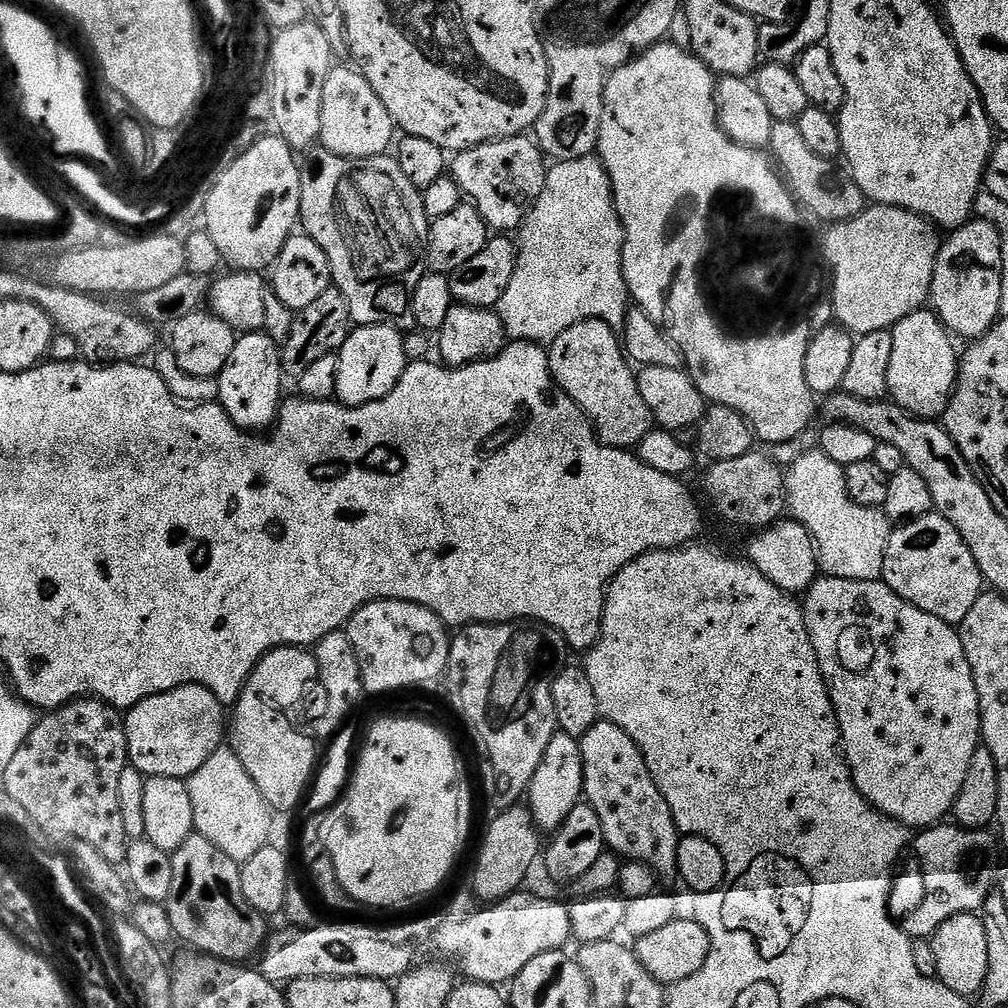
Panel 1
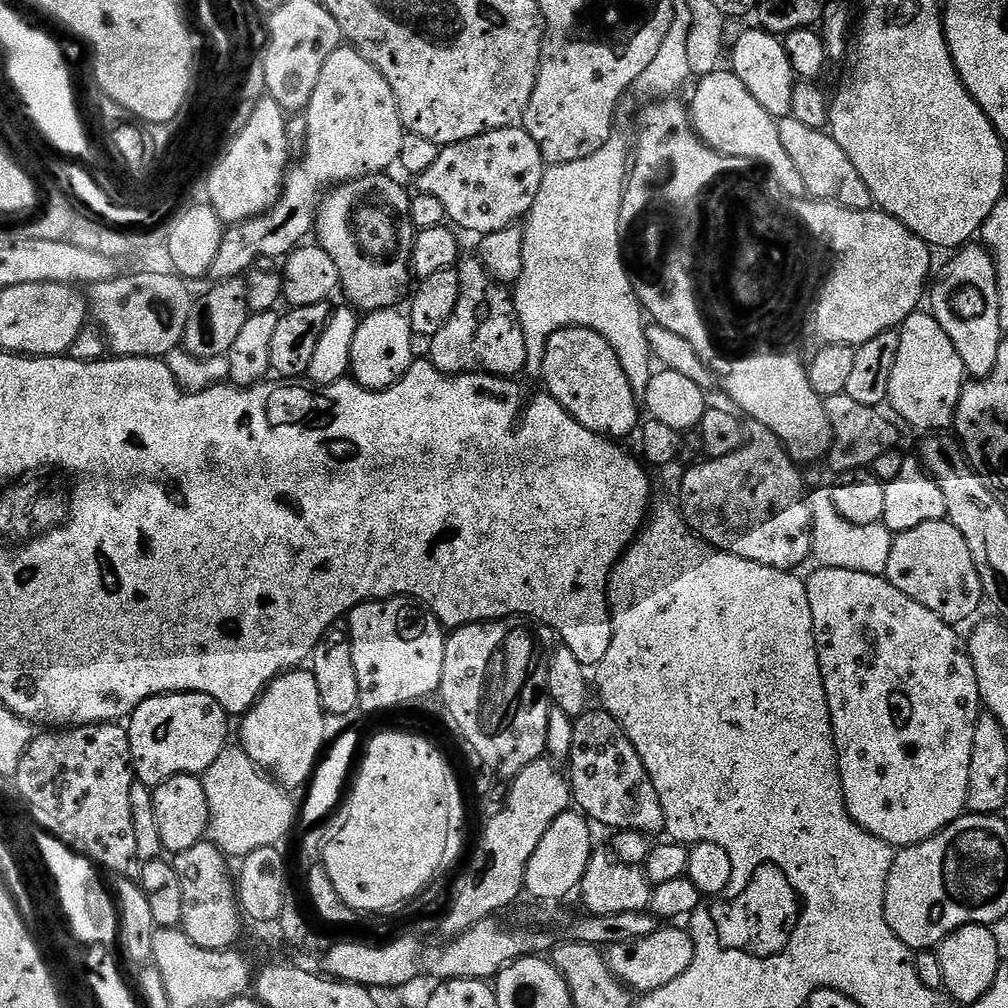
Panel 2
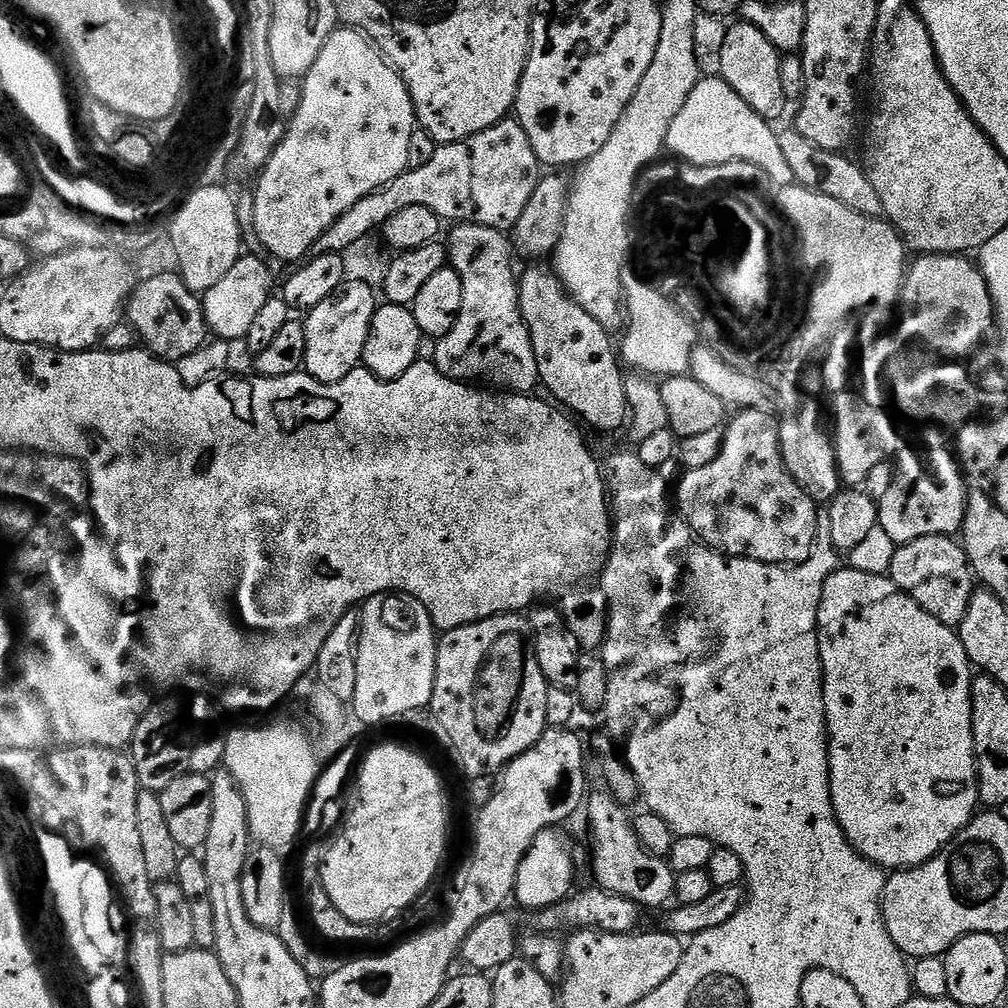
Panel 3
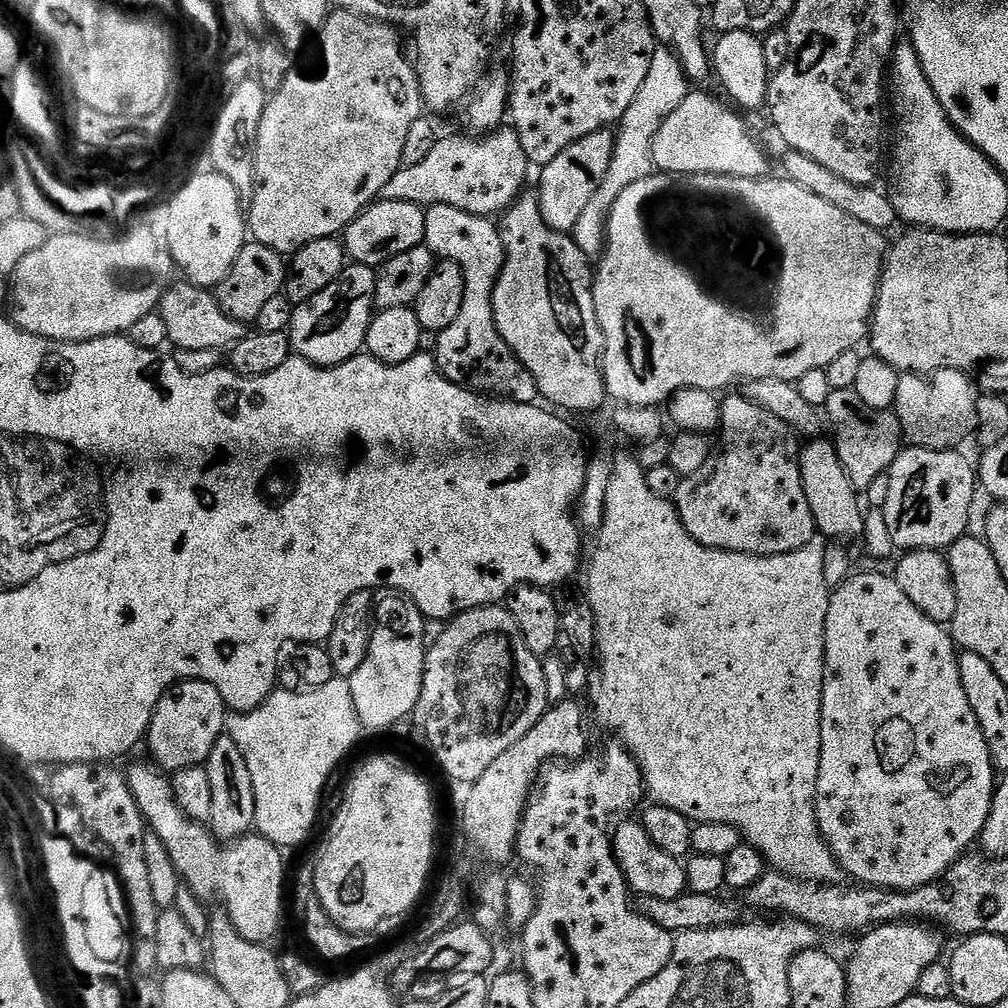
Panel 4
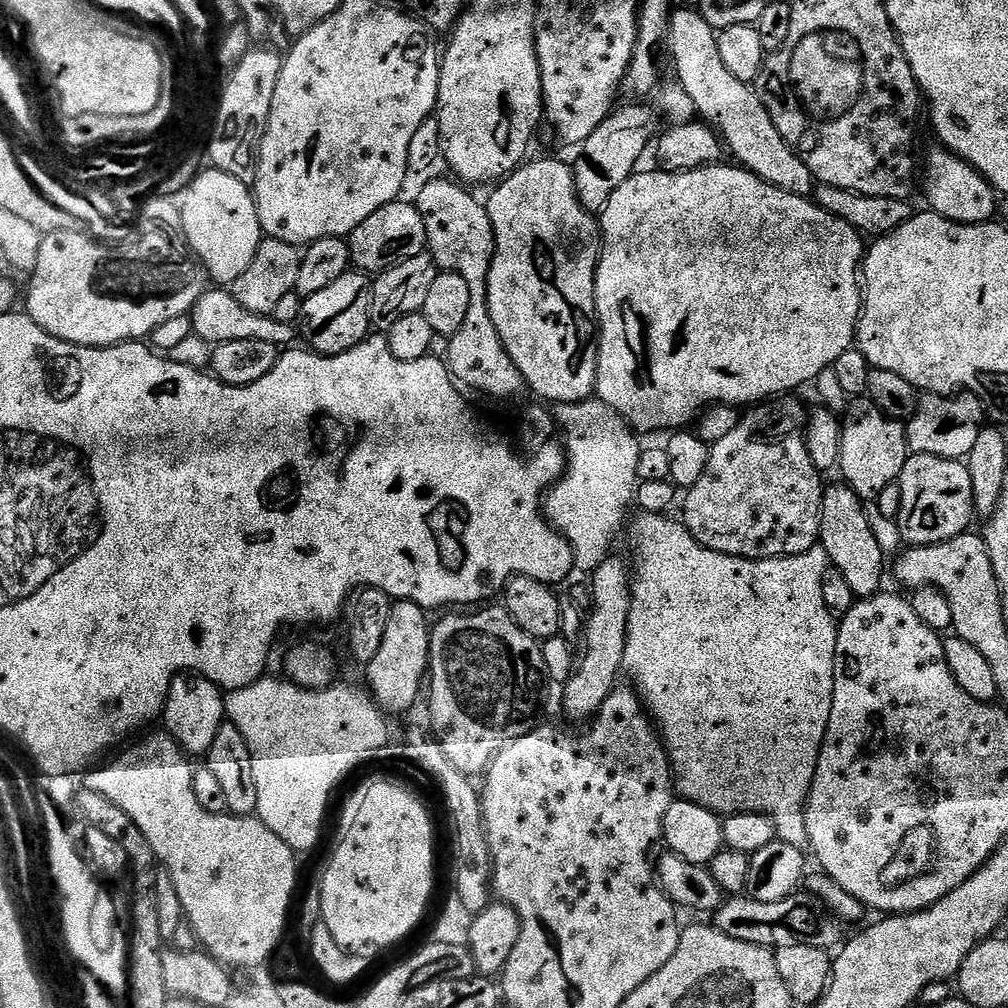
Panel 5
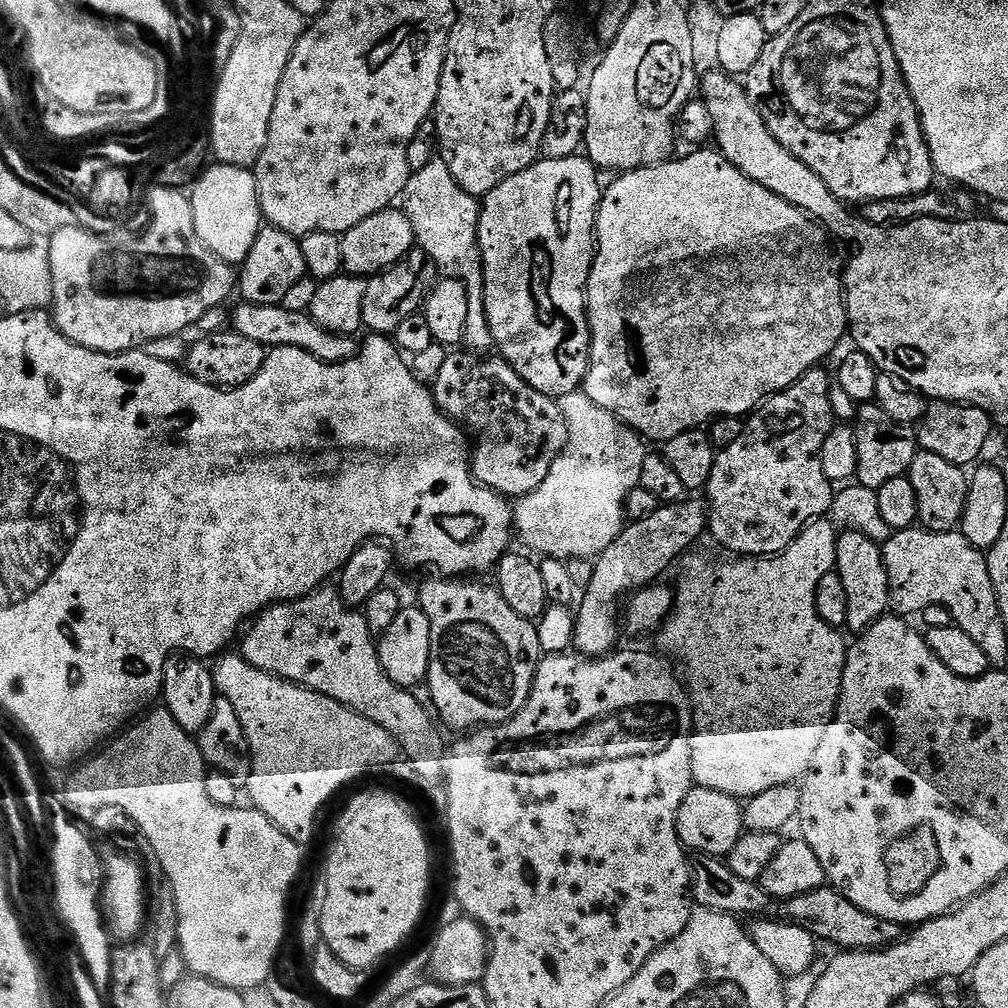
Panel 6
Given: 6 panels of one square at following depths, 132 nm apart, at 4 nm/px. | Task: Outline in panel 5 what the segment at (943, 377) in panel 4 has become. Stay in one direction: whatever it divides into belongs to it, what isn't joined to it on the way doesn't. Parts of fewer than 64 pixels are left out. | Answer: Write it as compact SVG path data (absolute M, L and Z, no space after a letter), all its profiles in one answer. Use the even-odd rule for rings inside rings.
M971 394L925 395L906 424L908 447L921 456L963 461L970 450L974 450L974 442L978 442L978 434L985 423L984 412L985 405Z

